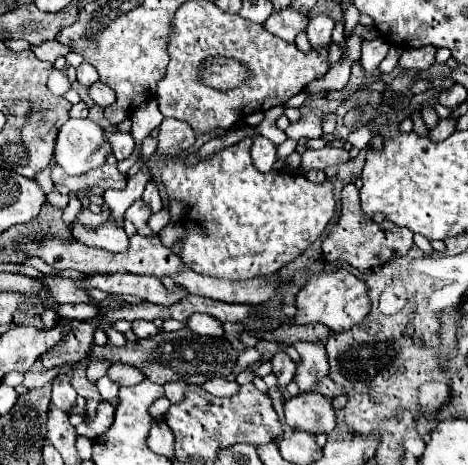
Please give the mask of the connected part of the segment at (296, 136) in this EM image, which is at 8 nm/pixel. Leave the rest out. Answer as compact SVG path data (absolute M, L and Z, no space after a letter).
M313 110L305 118L301 118L297 124L289 124L289 128L285 130L285 134L289 138L293 138L293 140L301 140L301 138L321 138L321 126L323 126L325 116L327 116L327 112Z

